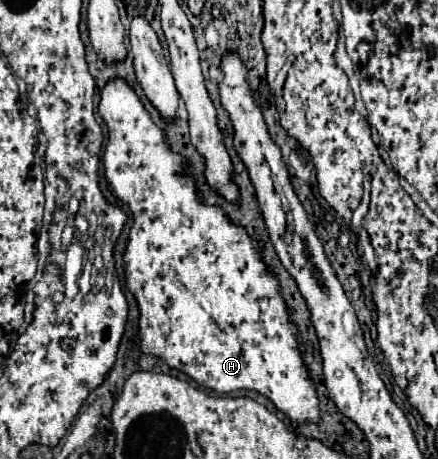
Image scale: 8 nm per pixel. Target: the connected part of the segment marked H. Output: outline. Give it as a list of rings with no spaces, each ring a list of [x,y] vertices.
[[[114,79],[102,89],[98,111],[108,127],[104,171],[110,191],[124,201],[134,215],[124,261],[128,289],[134,293],[140,307],[142,351],[160,357],[172,369],[184,371],[196,383],[216,393],[256,389],[292,421],[316,423],[320,417],[318,397],[300,357],[296,327],[288,319],[278,283],[260,259],[258,245],[242,227],[236,227],[220,207],[200,203],[194,177],[180,175],[184,157],[170,151],[162,139],[162,131],[154,125],[150,113],[124,79]]]

